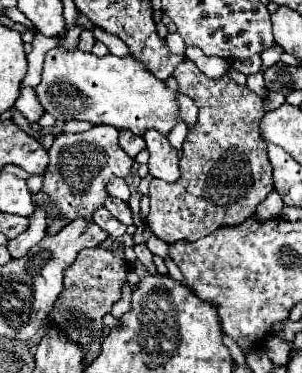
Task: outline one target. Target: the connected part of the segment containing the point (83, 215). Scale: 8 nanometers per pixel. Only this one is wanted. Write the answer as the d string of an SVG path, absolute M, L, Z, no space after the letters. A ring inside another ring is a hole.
M106 125L92 127L84 133L60 133L54 145L48 149L48 155L50 163L42 175L42 193L48 195L64 223L70 223L78 217L86 223L94 223L94 211L104 207L104 201L110 197L106 191L108 183L118 177L128 177L134 165L134 159L118 147L118 131Z

